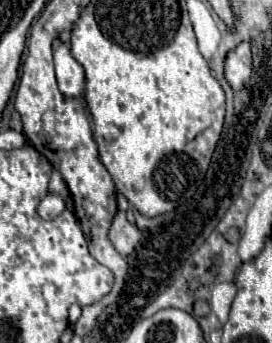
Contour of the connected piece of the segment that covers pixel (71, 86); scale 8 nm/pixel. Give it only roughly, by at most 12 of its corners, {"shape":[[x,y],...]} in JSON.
{"shape":[[71,46],[55,48],[55,74],[65,96],[79,96],[85,70]]}

